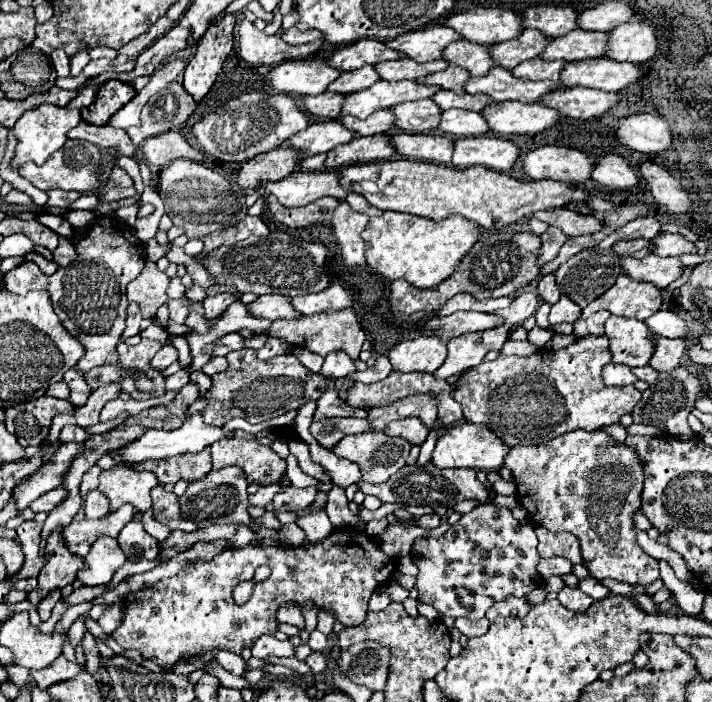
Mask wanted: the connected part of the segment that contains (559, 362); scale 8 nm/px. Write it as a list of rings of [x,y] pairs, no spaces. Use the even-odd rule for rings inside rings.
[[[592,336],[592,338],[578,338],[572,346],[560,350],[560,352],[546,352],[538,350],[532,356],[520,358],[520,356],[506,356],[500,354],[494,362],[480,362],[480,366],[470,368],[464,372],[462,380],[458,382],[458,388],[454,392],[456,402],[464,410],[464,420],[474,424],[488,426],[502,442],[508,446],[518,444],[542,444],[548,440],[554,440],[566,432],[572,430],[598,430],[610,424],[616,424],[622,414],[630,414],[636,402],[640,400],[640,390],[634,386],[624,388],[610,388],[604,386],[600,374],[602,366],[612,360],[608,338],[606,336]]]

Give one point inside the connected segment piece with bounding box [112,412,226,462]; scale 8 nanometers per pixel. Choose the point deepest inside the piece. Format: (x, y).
(193, 435)

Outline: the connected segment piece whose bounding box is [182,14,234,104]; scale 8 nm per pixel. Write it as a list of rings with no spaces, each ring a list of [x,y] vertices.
[[[224,14],[208,26],[208,34],[200,38],[196,46],[196,54],[190,58],[184,70],[184,90],[194,98],[194,102],[202,102],[210,92],[216,76],[228,58],[234,44],[234,16]]]

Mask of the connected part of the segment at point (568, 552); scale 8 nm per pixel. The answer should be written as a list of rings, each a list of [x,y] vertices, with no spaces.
[[[542,526],[536,528],[536,534],[538,534],[538,554],[542,558],[554,558],[554,556],[562,556],[566,560],[570,560],[572,564],[582,564],[582,554],[580,554],[580,544],[578,544],[578,538],[572,536],[572,534],[556,534],[556,532],[550,532]]]

